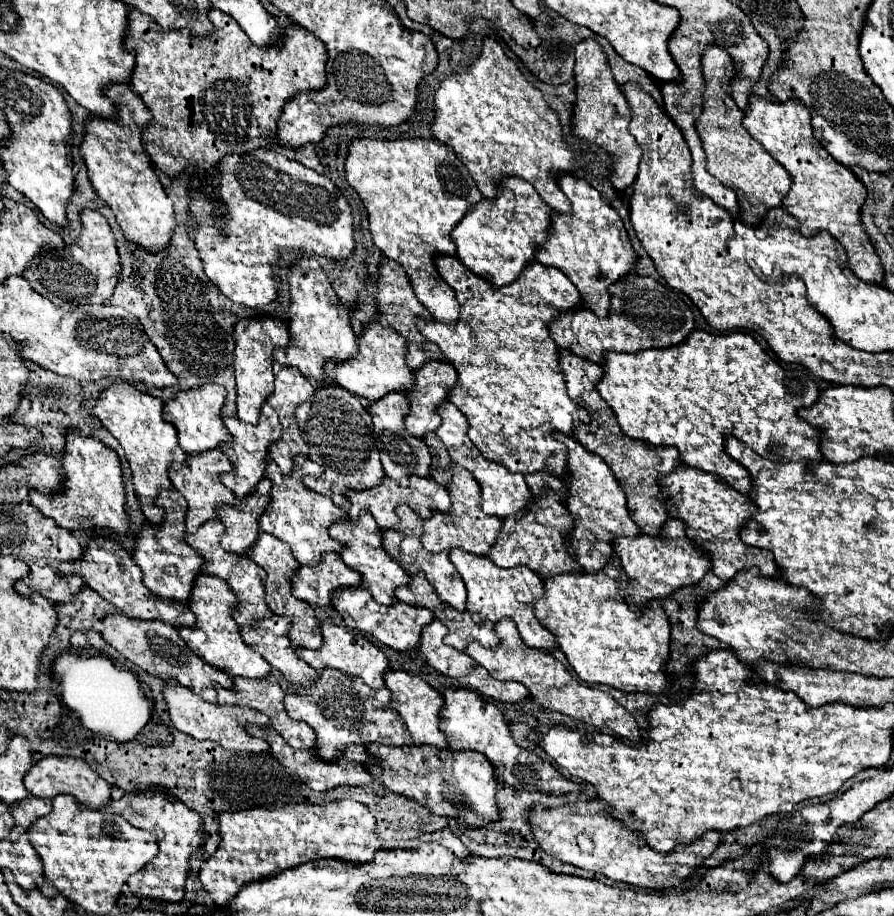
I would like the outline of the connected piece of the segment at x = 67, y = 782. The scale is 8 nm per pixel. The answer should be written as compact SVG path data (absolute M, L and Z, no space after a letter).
M47 756L47 758L37 760L31 766L31 770L25 774L23 784L31 796L53 798L57 794L71 794L81 804L95 810L99 810L105 802L111 800L111 786L95 770L91 770L91 766L85 760L71 758L71 756Z

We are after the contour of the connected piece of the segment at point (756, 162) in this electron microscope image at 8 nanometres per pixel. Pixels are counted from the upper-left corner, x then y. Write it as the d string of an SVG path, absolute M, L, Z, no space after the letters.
M707 46L701 56L701 70L705 80L705 94L703 110L695 122L695 128L707 156L707 172L727 188L735 190L739 202L739 218L747 226L757 226L757 222L761 222L769 208L781 206L785 194L789 192L791 176L777 160L771 158L771 154L757 140L749 136L749 132L743 130L743 110L739 110L727 90L731 78L735 76L729 54L719 46Z

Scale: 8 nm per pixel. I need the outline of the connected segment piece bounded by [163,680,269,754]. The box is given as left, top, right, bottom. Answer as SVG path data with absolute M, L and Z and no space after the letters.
M167 680L165 682L165 688L163 688L163 696L165 696L165 702L167 702L167 712L169 712L169 718L171 722L175 724L177 730L197 738L197 740L213 740L213 742L219 742L225 750L233 750L233 752L255 752L255 754L261 754L261 752L267 752L267 744L265 740L259 740L259 738L253 738L245 732L245 724L269 724L269 718L265 718L265 714L253 710L253 708L247 708L247 706L233 706L233 704L211 704L211 702L205 702L201 696L193 694L189 688L185 686L179 686L175 680Z

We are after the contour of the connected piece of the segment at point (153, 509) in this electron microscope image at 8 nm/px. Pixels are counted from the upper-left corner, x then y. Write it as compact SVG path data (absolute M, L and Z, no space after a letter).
M151 502L151 504L143 504L143 506L141 506L141 510L143 510L143 514L147 516L147 520L149 520L151 524L161 524L163 510L161 510L161 508L157 508L153 502Z

